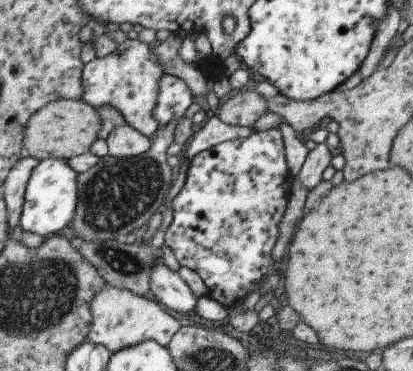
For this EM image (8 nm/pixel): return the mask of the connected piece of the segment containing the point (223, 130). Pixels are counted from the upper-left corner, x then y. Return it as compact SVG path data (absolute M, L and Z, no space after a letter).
M212 116L196 129L186 151L187 157L192 160L202 151L212 149L217 144L239 137L246 138L254 133L251 127L232 126L225 123L219 116Z

